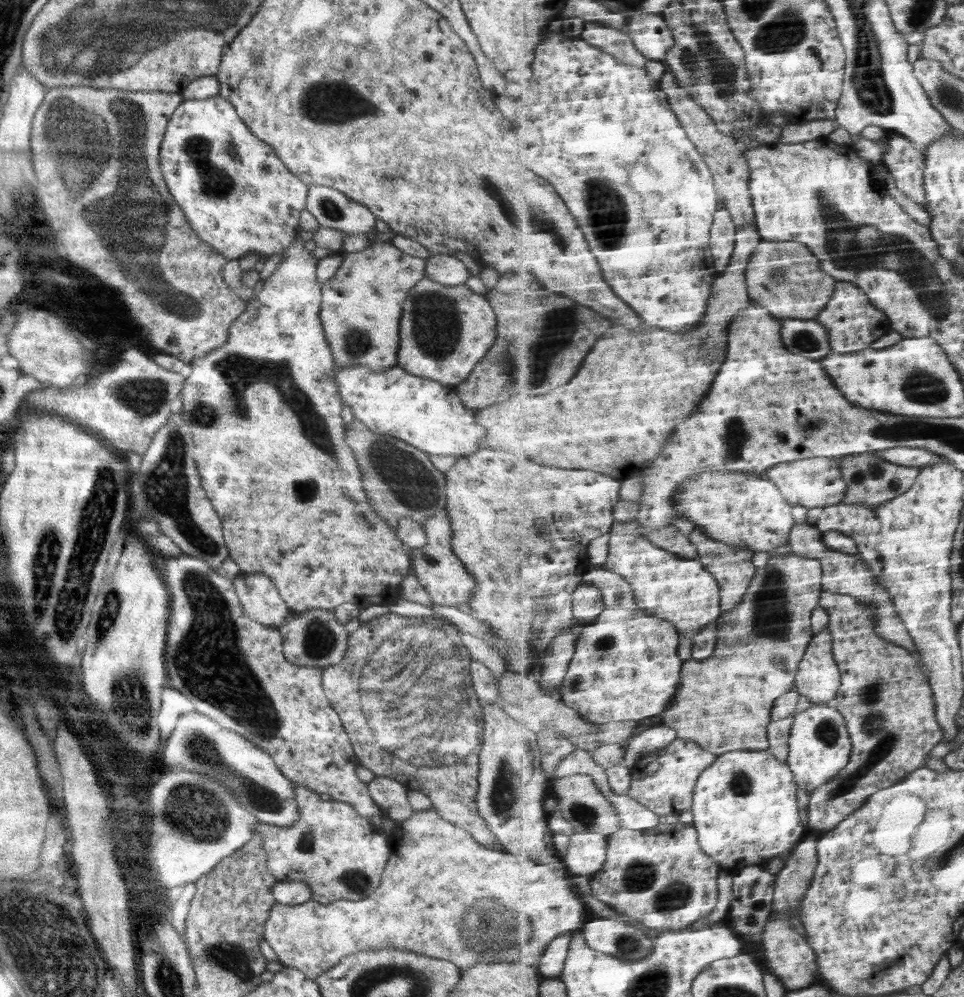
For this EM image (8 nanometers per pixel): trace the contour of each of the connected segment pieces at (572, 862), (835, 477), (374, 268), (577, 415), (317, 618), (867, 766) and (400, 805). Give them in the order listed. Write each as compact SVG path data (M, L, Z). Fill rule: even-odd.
M578 833L571 836L565 858L570 872L575 875L593 876L600 872L608 860L610 835L604 833Z
M820 457L784 463L772 468L772 471L768 472L766 476L779 485L784 496L793 505L803 505L808 509L832 506L844 502L844 497L848 493L848 482L846 482L842 472L842 461L844 461L842 457Z
M393 241L343 255L336 275L321 284L320 322L328 346L337 368L364 366L370 372L384 372L397 364L404 299L425 277L427 259L402 252Z
M756 222L737 229L735 267L720 274L716 280L710 310L700 328L692 332L670 332L666 328L650 324L634 329L626 328L624 324L616 324L596 344L585 360L586 370L582 368L580 376L576 376L576 380L572 380L570 386L566 384L564 388L556 388L556 392L548 392L544 396L514 395L510 399L477 411L476 423L486 428L482 448L492 446L494 449L498 447L522 456L530 454L532 460L540 464L596 470L604 472L605 475L618 477L618 480L630 478L641 472L648 466L648 462L663 454L664 447L668 446L668 439L672 439L670 436L676 434L676 428L682 424L682 420L692 418L692 412L708 398L708 392L714 380L718 378L720 368L728 359L732 323L735 322L736 315L740 314L740 311L746 311L752 303L751 297L748 296L748 282L744 271L763 239Z
M310 609L305 612L292 611L287 624L276 628L282 638L283 656L300 667L314 667L321 671L338 664L347 654L348 632L335 620L333 610Z
M825 591L821 606L829 609L831 627L835 636L835 656L843 674L843 687L836 698L837 709L840 709L847 720L853 740L852 761L847 768L830 780L828 784L811 793L809 820L811 830L825 833L834 831L851 814L859 811L877 792L890 788L906 780L912 772L927 766L930 752L943 742L943 724L939 721L939 709L936 704L935 690L923 661L915 652L902 645L885 640L877 622L876 605L868 605L852 595Z
M375 776L367 784L372 800L388 818L403 821L413 814L408 802L408 788L387 776Z

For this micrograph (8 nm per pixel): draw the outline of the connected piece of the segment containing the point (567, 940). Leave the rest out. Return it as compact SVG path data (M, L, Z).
M575 932L560 935L543 955L538 967L545 980L561 978L564 968L566 968L566 962L568 962L568 956L570 956L574 936Z

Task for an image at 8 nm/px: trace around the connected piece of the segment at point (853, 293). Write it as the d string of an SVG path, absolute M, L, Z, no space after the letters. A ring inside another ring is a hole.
M839 281L834 298L816 320L830 329L832 349L836 353L850 354L871 349L876 340L883 339L893 330L888 313L872 303L871 297L860 285L846 281Z

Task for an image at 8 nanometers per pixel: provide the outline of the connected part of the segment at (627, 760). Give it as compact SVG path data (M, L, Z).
M660 724L641 732L629 744L622 764L633 767L650 755L667 748L678 738L678 731L671 726Z

